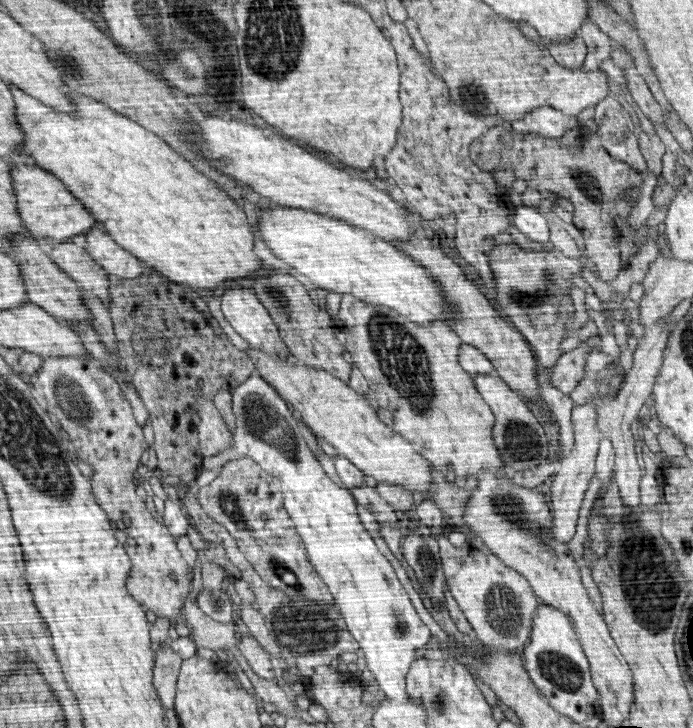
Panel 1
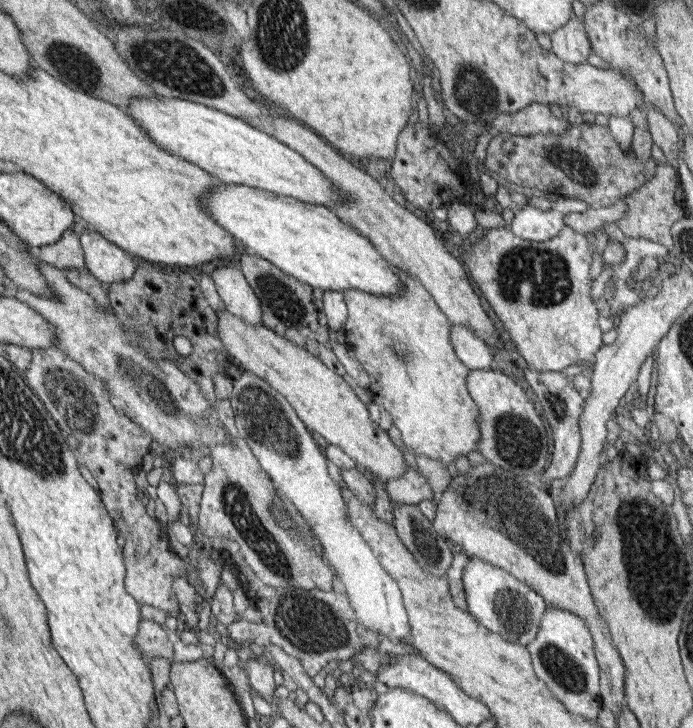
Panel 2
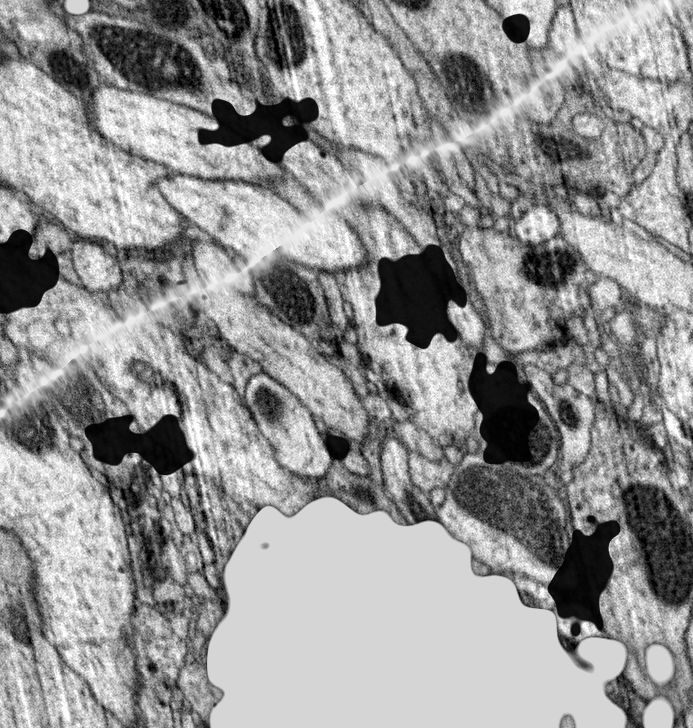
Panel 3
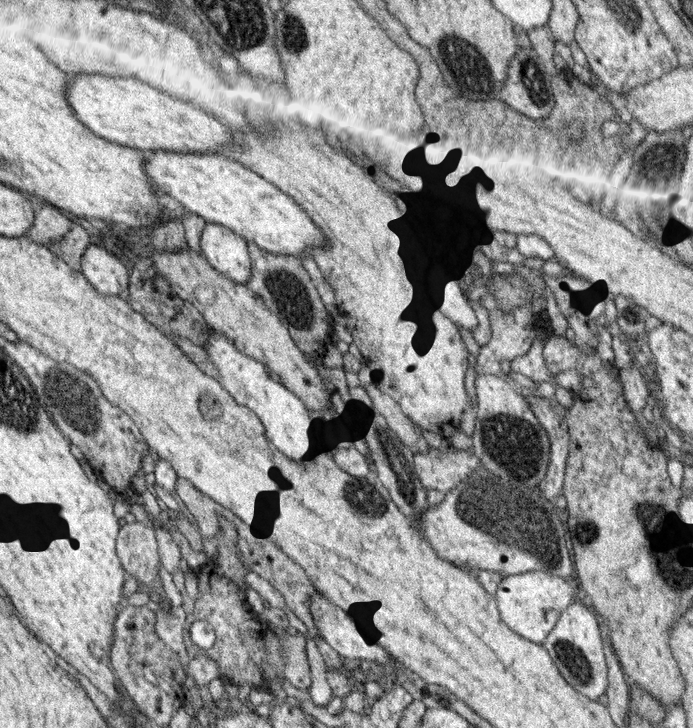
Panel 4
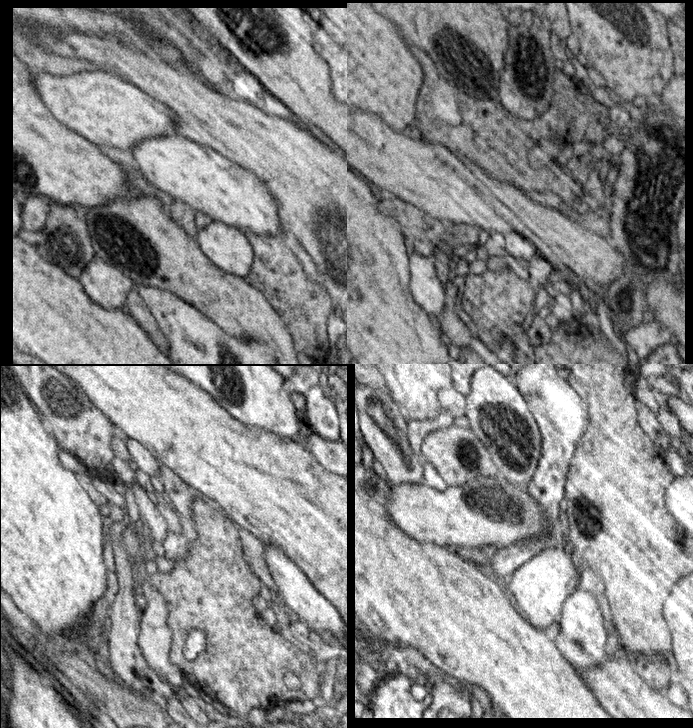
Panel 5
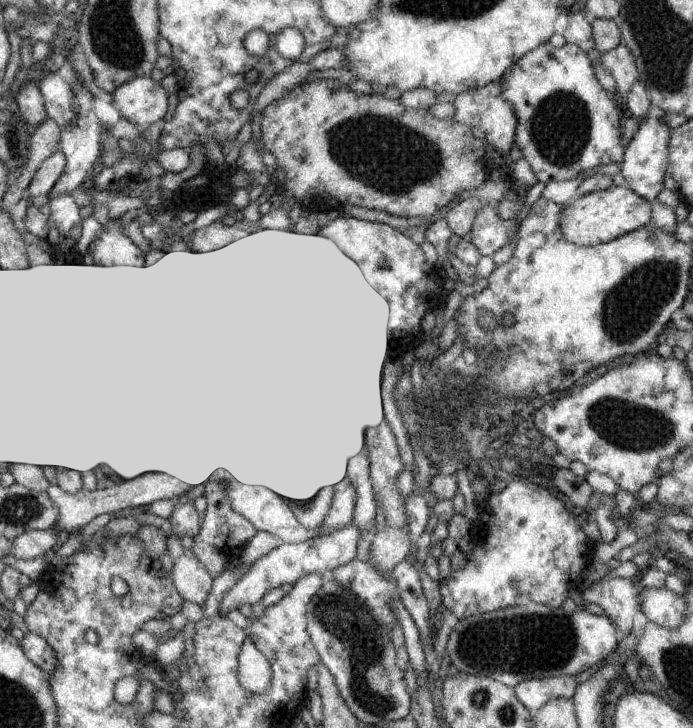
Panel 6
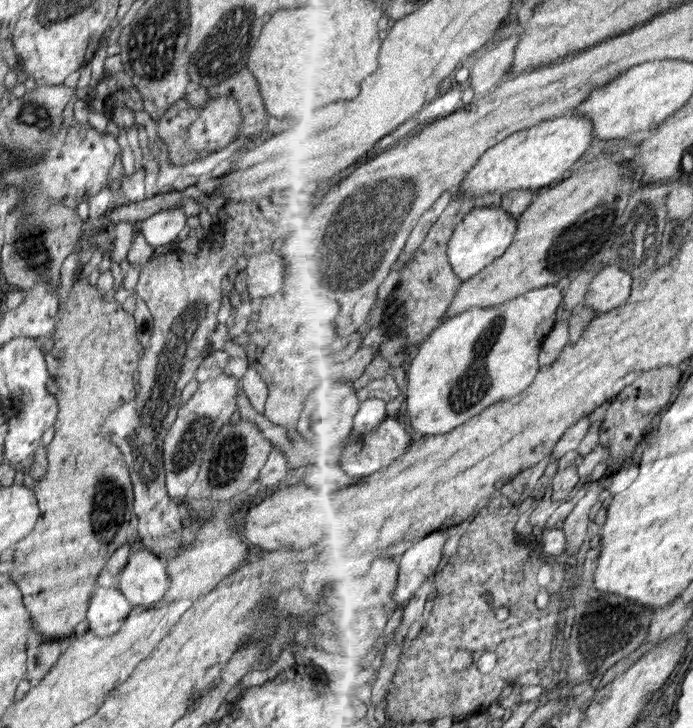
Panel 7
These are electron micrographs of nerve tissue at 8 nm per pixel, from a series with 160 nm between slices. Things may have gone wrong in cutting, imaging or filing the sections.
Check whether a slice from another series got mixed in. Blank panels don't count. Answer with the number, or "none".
6

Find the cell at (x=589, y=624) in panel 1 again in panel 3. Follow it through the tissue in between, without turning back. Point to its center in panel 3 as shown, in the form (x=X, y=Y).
(x=511, y=521)

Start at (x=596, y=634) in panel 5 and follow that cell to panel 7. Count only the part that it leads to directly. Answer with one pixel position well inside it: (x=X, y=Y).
(x=107, y=608)

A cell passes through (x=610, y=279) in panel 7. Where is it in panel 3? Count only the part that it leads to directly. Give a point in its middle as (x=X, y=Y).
(x=98, y=271)

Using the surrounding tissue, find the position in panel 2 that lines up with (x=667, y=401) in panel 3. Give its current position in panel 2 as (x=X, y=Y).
(x=660, y=406)

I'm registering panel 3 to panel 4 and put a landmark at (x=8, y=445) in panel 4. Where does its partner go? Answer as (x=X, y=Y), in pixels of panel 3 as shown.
(x=7, y=437)

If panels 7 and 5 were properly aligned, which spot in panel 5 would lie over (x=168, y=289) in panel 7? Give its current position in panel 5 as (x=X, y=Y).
(x=516, y=299)

